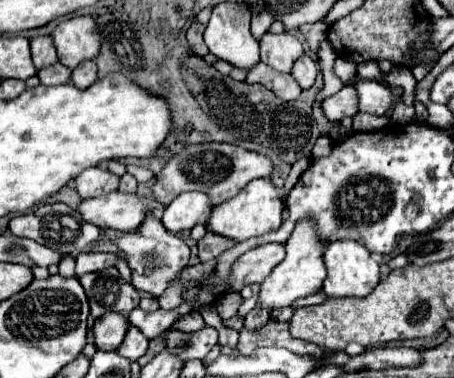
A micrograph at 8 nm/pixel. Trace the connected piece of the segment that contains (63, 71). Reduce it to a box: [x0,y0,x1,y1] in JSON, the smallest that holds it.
[37,63,71,85]

